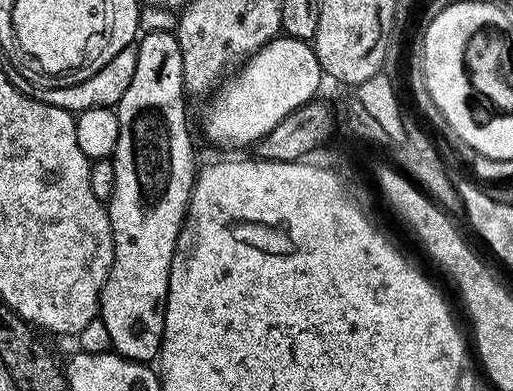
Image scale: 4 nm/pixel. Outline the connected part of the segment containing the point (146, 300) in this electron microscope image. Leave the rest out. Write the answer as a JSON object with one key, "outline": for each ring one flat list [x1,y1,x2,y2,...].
{"outline":[[156,30,139,39,138,42,138,68,134,68,134,80,130,80,130,88,126,88,126,96,117,102,114,109,118,116,118,144,116,151,112,153,114,164,114,196,106,204,110,228,112,229,112,267,108,273,106,284,100,293,100,305,98,316,102,324,106,324,106,332,110,334,112,350,135,362,151,363,159,355,160,341,164,335,164,305,168,299,168,285,170,284,170,268,172,257,176,251,176,241,180,235,180,226,184,222,184,215,188,212,188,201,192,195,192,186,196,182,198,165,196,166,196,150,192,147,192,134,188,131,188,114,184,111,184,73,182,72,182,48,178,44,175,33,164,30]]}

